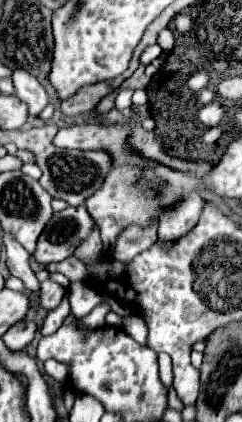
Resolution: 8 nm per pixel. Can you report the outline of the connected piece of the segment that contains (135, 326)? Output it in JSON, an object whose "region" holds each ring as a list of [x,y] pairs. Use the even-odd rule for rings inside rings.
{"region":[[[129,314],[129,316],[123,318],[123,330],[125,330],[131,338],[135,338],[139,344],[145,344],[145,342],[147,342],[147,326],[145,326],[145,322],[143,322],[139,316],[135,316],[135,314]]]}

